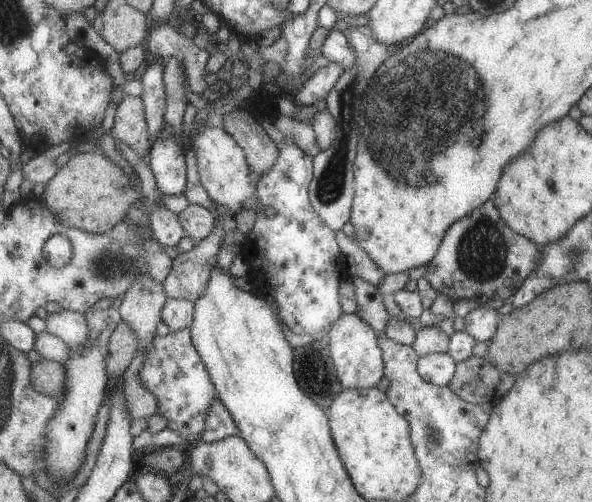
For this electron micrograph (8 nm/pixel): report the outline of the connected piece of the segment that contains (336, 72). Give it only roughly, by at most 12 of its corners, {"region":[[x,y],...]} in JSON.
{"region":[[338,63],[318,68],[292,94],[309,109],[325,97],[344,69]]}

